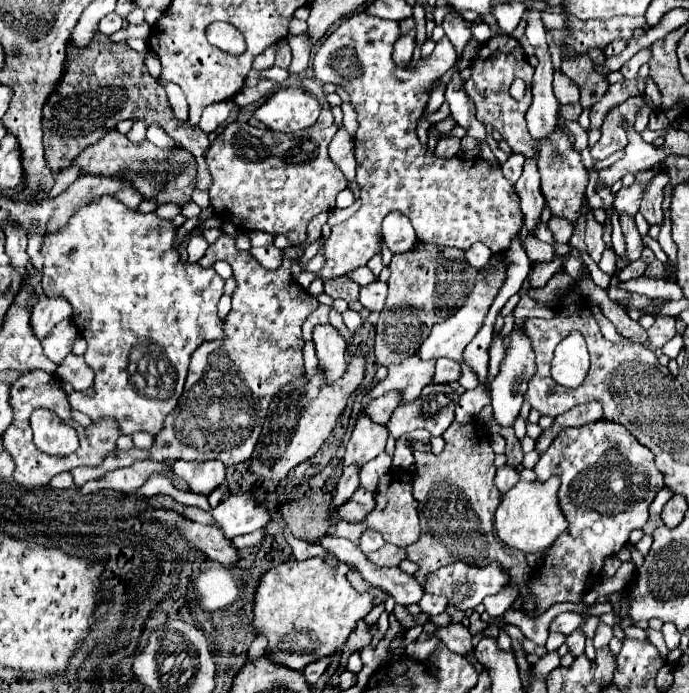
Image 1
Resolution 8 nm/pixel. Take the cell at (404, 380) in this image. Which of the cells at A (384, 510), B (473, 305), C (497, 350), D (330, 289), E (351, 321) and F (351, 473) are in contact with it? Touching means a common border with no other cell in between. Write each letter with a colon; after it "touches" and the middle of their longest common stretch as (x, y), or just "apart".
A: apart
B: touches (424, 358)
C: apart
D: apart
E: apart
F: apart

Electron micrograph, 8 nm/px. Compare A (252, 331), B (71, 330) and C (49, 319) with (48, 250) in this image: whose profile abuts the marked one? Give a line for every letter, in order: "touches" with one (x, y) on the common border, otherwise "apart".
A: touches (187, 373)
B: touches (76, 326)
C: touches (63, 298)

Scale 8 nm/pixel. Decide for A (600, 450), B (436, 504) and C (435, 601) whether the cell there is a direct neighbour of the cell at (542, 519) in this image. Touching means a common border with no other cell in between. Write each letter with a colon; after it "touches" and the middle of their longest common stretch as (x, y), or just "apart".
A: touches (558, 503)
B: touches (497, 533)
C: apart

